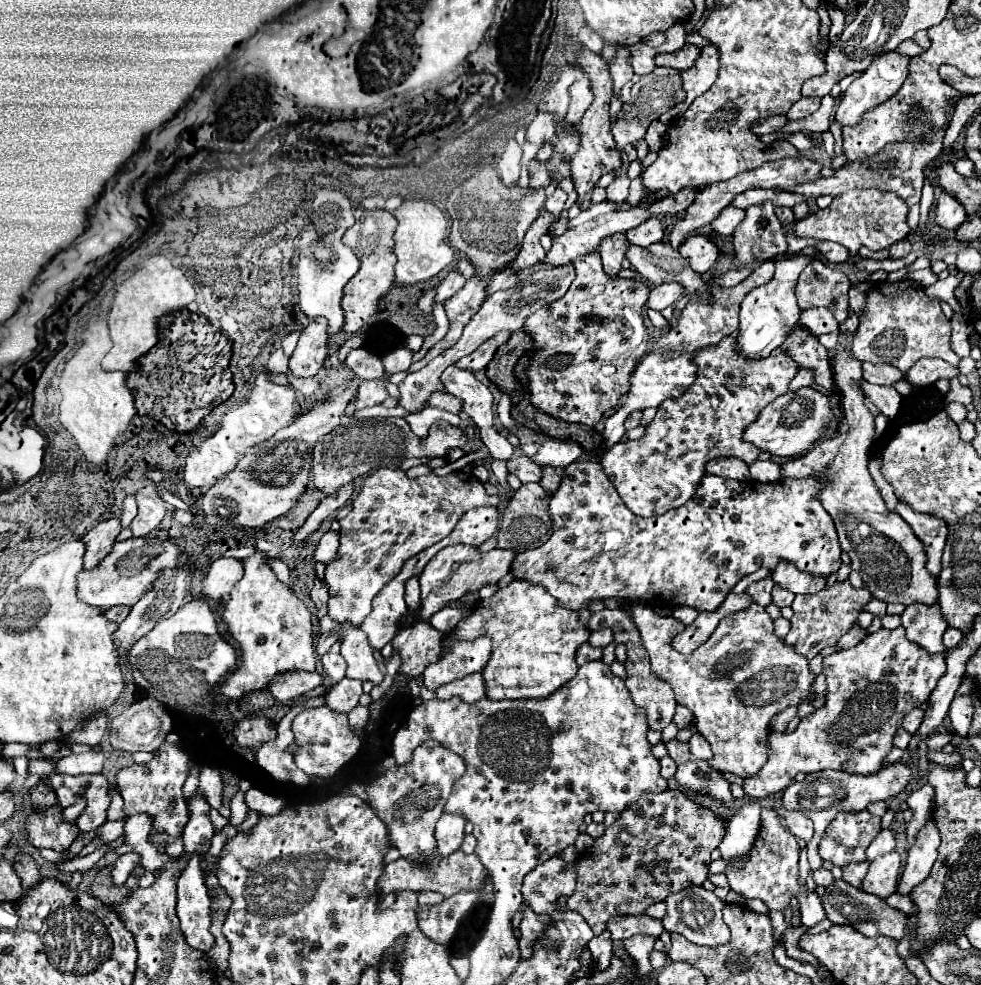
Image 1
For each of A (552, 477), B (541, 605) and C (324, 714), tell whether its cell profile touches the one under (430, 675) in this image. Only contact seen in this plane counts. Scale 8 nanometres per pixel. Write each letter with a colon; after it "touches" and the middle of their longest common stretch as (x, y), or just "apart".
A: apart
B: touches (476, 638)
C: apart

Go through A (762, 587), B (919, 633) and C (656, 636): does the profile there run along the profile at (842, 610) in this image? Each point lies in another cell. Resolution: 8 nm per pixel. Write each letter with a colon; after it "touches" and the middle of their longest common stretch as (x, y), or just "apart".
A: apart
B: apart
C: touches (794, 650)

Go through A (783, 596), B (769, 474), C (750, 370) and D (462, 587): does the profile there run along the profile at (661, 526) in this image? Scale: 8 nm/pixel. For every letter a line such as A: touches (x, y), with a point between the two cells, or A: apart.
A: apart
B: touches (765, 482)
C: touches (626, 504)
D: touches (512, 562)

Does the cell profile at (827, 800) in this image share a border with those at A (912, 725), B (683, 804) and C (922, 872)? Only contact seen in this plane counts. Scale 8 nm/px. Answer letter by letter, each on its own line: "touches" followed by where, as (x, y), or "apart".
A: apart
B: apart
C: apart

